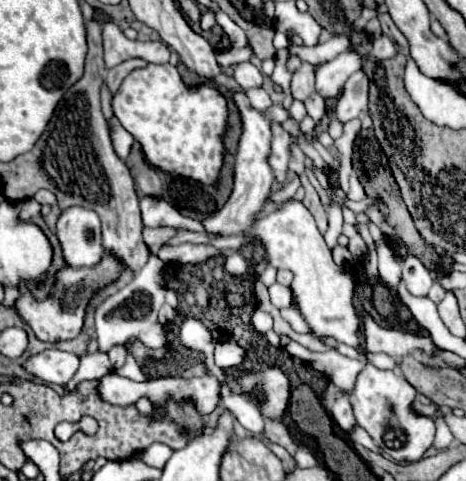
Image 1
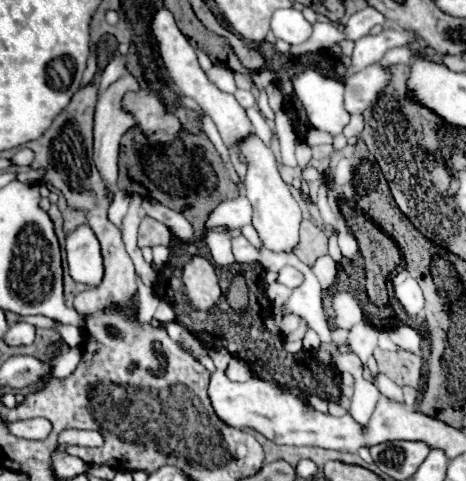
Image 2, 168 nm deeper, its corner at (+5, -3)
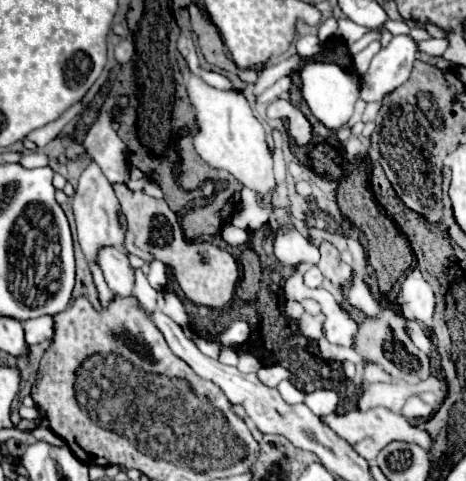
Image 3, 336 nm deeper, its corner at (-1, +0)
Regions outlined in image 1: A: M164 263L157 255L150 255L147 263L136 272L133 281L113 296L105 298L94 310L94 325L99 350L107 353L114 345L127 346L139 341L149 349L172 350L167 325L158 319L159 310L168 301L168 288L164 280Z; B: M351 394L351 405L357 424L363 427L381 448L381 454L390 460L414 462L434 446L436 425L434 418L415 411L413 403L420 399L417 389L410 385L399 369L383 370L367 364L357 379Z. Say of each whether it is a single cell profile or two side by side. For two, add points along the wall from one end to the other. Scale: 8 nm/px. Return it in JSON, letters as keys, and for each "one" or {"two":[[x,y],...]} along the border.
{"A":"one","B":"one"}

